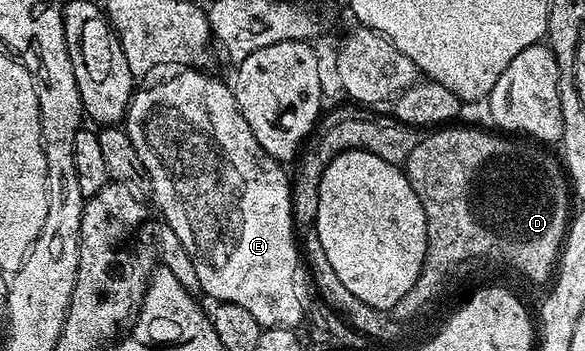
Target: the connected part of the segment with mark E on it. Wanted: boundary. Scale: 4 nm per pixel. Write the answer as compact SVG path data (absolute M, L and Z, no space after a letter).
M181 69L178 75L173 75L170 79L165 79L162 83L157 83L154 87L145 87L142 89L134 90L133 100L129 102L129 108L125 114L123 120L123 126L131 137L131 142L135 144L135 149L139 153L139 157L143 160L143 169L147 176L147 187L148 190L153 190L153 199L157 202L157 207L161 210L161 215L164 222L171 228L175 229L175 237L179 237L179 241L183 244L183 249L187 249L187 253L191 257L191 265L195 265L195 274L199 276L199 285L201 286L202 292L207 296L210 295L210 300L219 303L230 303L231 305L240 305L242 309L247 309L247 313L251 313L251 317L255 317L255 321L259 321L259 325L262 329L266 327L287 327L290 329L300 328L303 320L306 318L307 312L311 306L311 300L309 300L309 291L311 295L311 276L307 270L306 264L303 262L302 252L299 250L299 239L295 234L295 228L293 225L293 206L291 205L291 179L287 174L285 176L286 168L282 164L278 163L276 159L272 159L266 151L259 145L259 141L255 141L255 133L251 133L251 125L247 125L247 121L243 121L243 113L239 109L239 105L235 101L233 96L232 86L228 82L225 83L221 79L215 79L211 75L204 75L206 72L201 69Z

